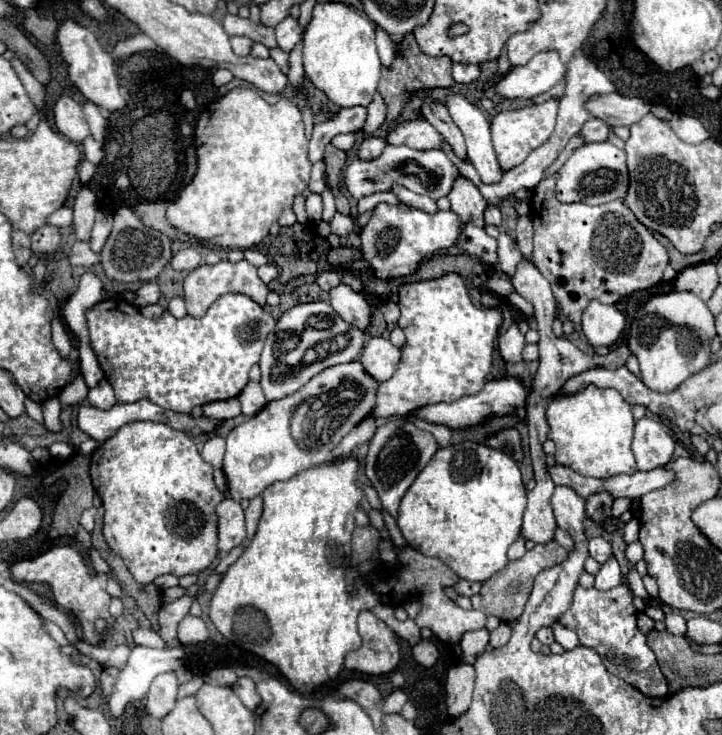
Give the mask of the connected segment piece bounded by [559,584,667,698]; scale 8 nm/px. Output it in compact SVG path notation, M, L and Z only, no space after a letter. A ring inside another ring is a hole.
M621 584L609 592L597 588L575 588L573 604L567 612L559 616L559 624L577 632L581 646L595 648L605 660L605 668L615 676L623 678L627 684L651 698L663 698L667 694L667 682L657 666L653 654L649 654L645 634L637 628L637 610L633 606L633 594L629 586ZM597 602L597 606L595 606Z

